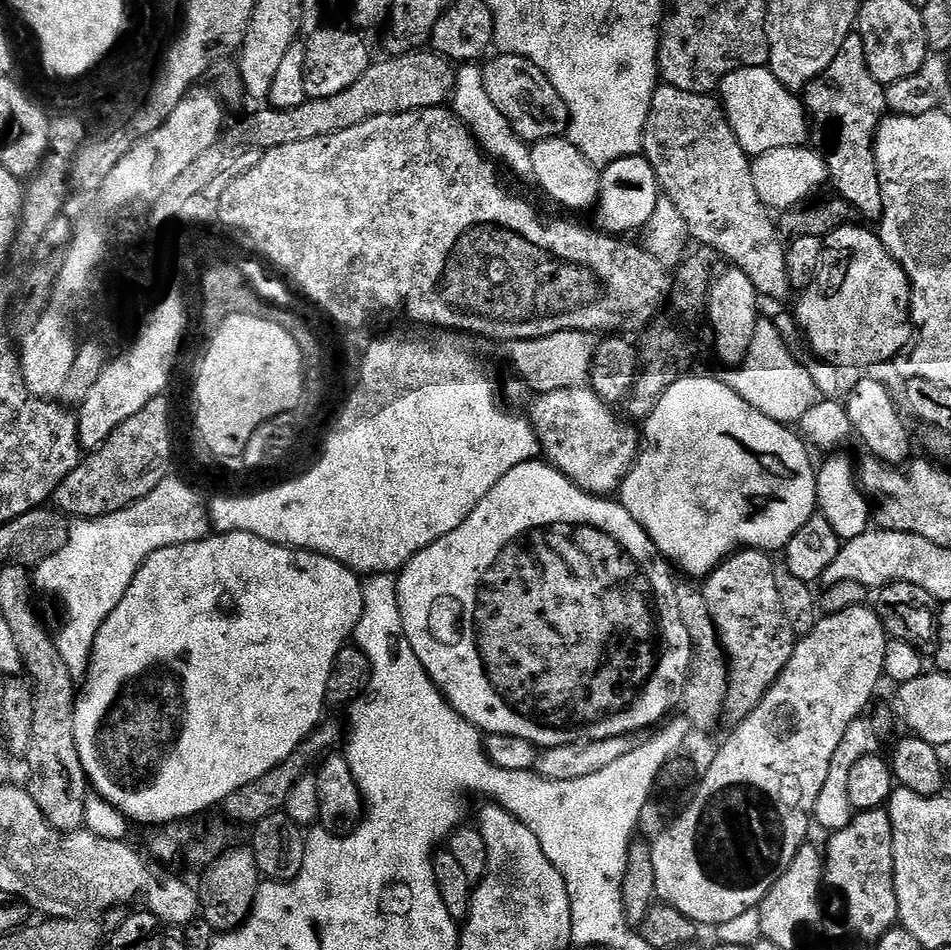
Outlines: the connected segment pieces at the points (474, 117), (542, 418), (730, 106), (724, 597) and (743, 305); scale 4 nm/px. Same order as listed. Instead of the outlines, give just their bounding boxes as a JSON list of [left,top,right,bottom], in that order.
[[450,64,534,183],[526,387,638,494],[718,68,810,158],[702,548,798,726],[706,266,760,368]]

